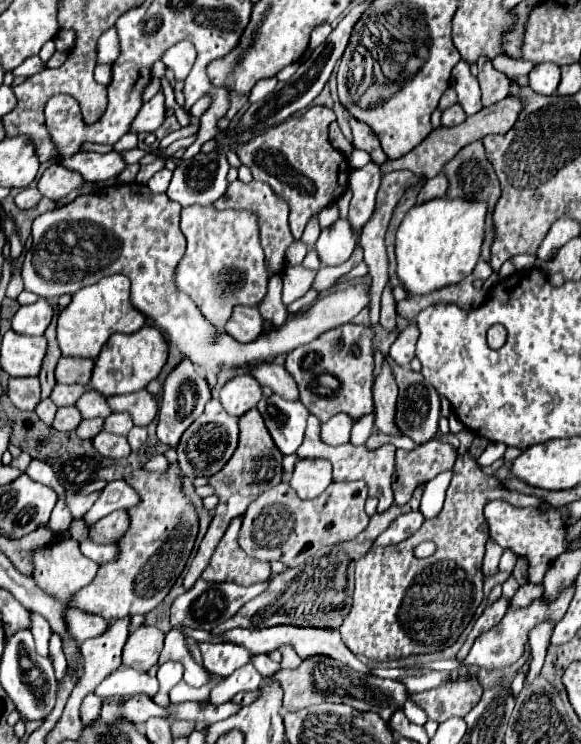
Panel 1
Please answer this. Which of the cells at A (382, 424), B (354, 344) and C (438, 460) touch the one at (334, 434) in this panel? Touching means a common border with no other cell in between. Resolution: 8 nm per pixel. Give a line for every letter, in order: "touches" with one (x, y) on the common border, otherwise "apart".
A: apart
B: touches (337, 414)
C: apart

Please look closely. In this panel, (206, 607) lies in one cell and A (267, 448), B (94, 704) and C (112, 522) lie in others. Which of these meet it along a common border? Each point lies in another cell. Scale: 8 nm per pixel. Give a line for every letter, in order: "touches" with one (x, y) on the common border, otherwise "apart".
A: touches (193, 584)
B: apart
C: apart

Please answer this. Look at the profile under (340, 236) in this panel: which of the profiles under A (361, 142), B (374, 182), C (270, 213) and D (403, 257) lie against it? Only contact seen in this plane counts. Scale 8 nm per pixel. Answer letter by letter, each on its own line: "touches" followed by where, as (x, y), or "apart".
A: apart
B: touches (351, 224)
C: apart
D: apart

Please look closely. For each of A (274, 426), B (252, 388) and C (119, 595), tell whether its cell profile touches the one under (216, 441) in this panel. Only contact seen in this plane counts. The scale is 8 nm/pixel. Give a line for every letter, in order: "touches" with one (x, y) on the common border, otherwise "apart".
A: apart
B: touches (226, 410)
C: touches (179, 468)

